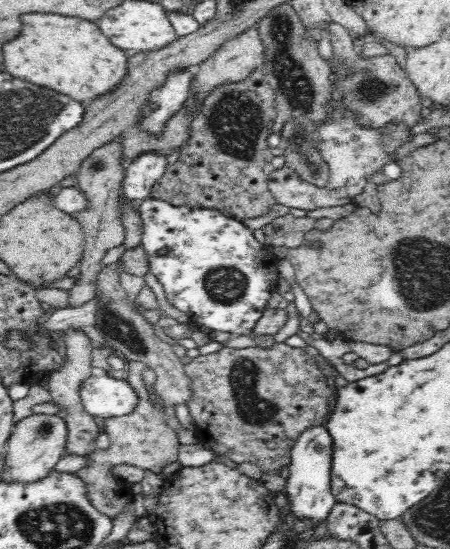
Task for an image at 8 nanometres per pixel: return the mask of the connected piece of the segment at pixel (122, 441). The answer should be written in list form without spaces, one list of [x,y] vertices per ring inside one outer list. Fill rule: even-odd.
[[[126,361],[128,368],[128,382],[137,390],[140,402],[129,415],[107,418],[104,421],[105,432],[109,436],[110,446],[107,449],[97,449],[86,455],[88,464],[77,470],[76,475],[84,481],[86,497],[98,511],[110,516],[114,520],[127,513],[128,504],[132,500],[130,483],[113,474],[116,465],[134,465],[145,470],[152,470],[157,475],[162,473],[163,466],[168,462],[178,461],[179,442],[174,429],[166,423],[164,411],[157,410],[148,398],[148,390],[144,387],[142,373],[144,363]]]

